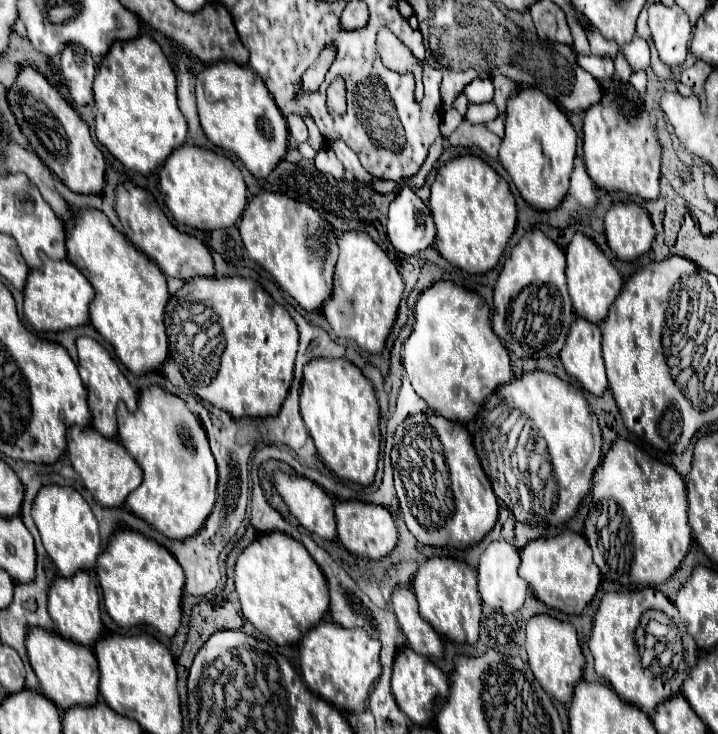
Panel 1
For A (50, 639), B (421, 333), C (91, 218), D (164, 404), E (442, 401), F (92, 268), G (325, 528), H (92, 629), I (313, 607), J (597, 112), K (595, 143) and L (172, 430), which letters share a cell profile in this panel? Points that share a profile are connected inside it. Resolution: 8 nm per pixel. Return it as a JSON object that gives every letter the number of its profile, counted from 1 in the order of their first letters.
{"A":1,"B":2,"C":3,"D":4,"E":2,"F":3,"G":5,"H":6,"I":7,"J":8,"K":8,"L":4}

